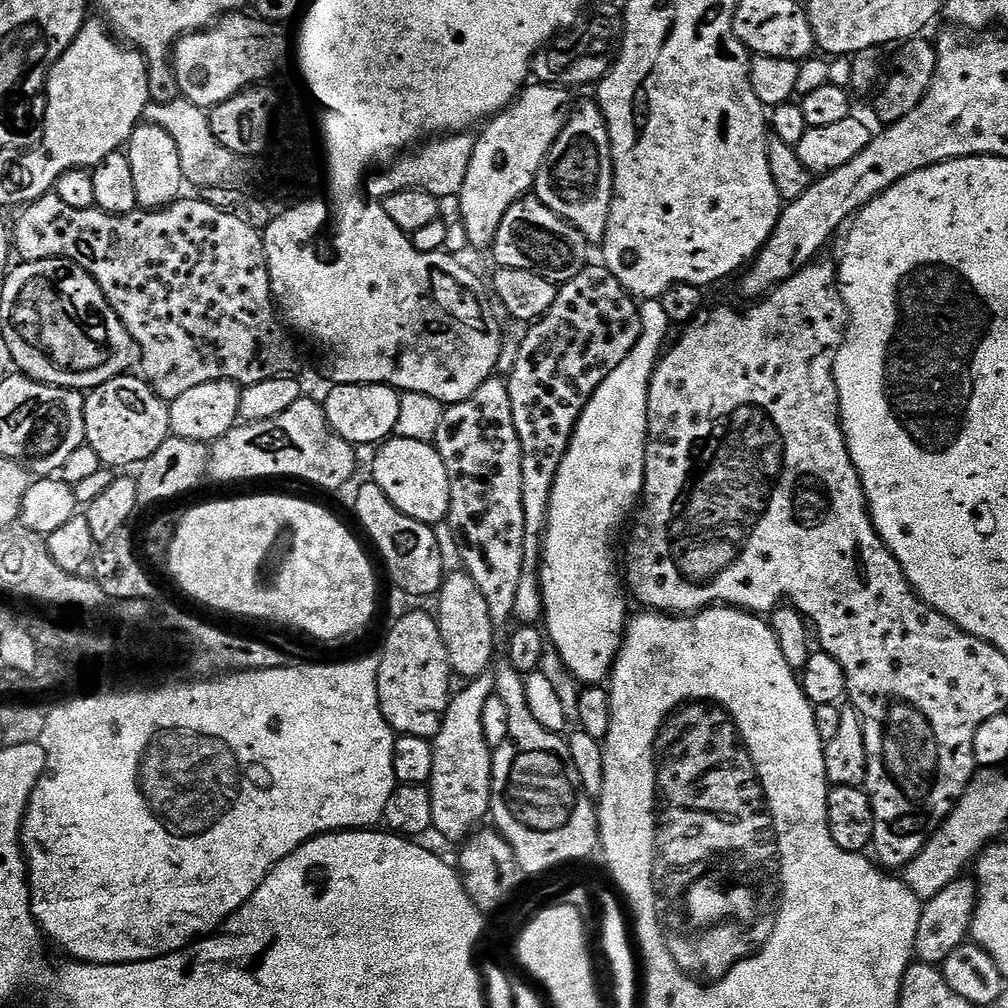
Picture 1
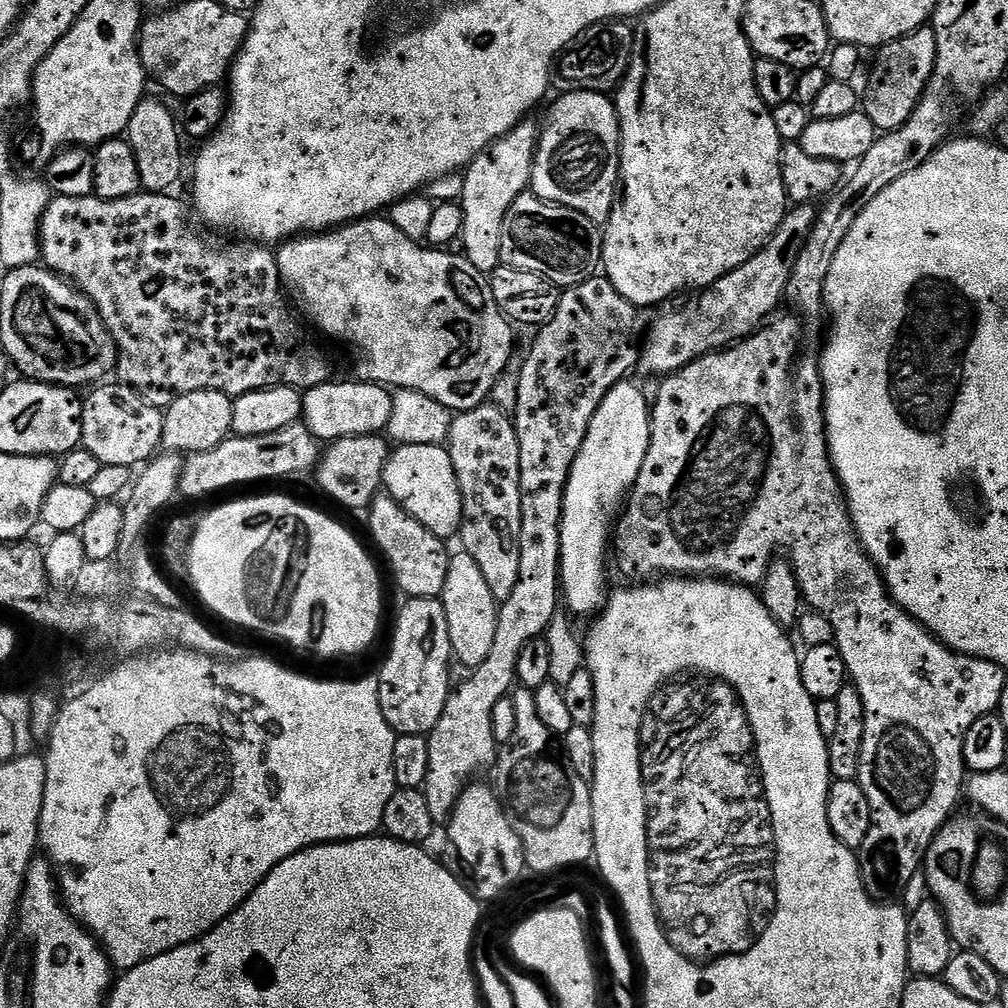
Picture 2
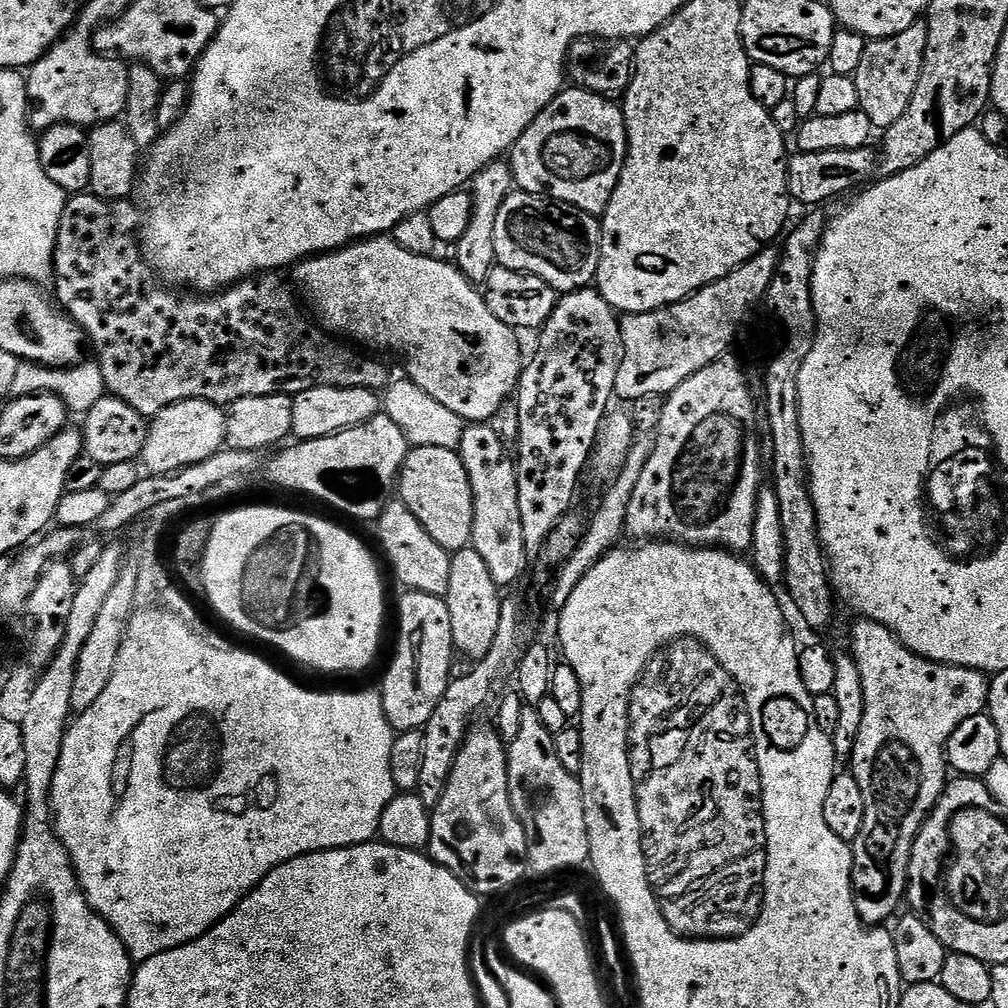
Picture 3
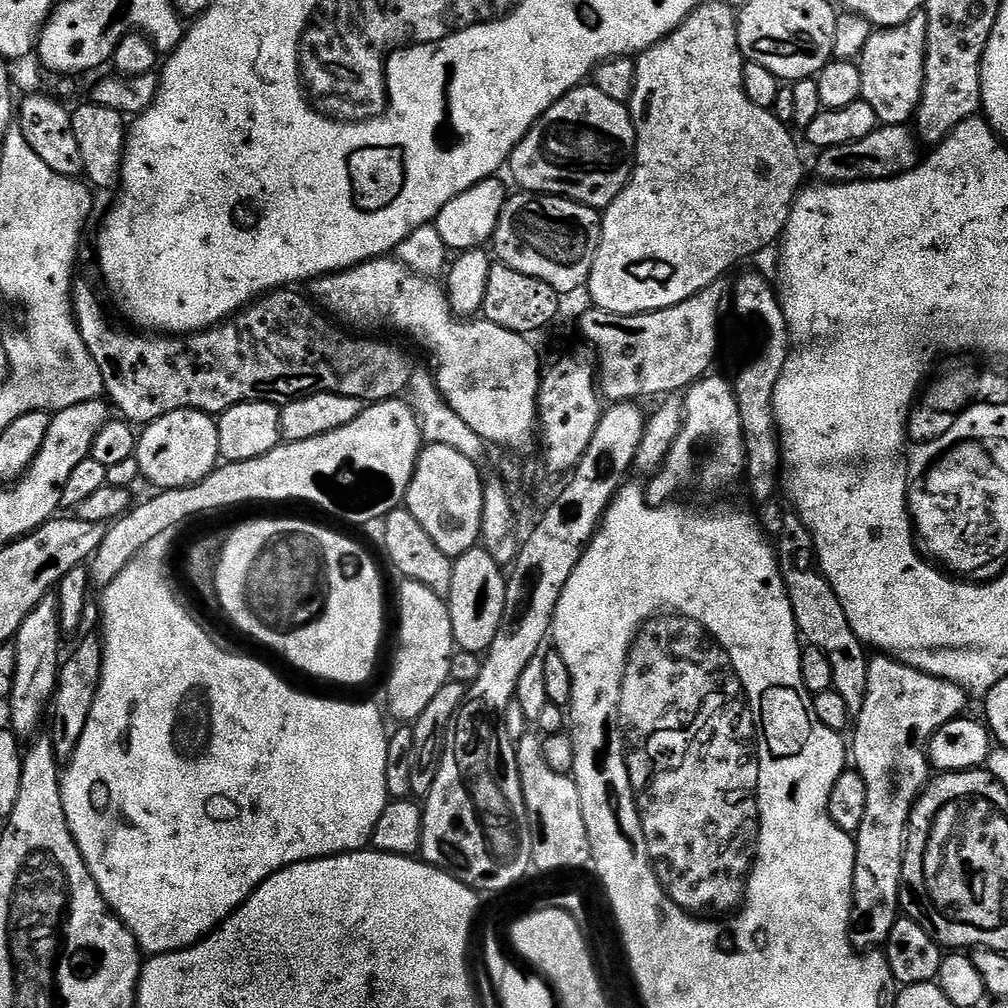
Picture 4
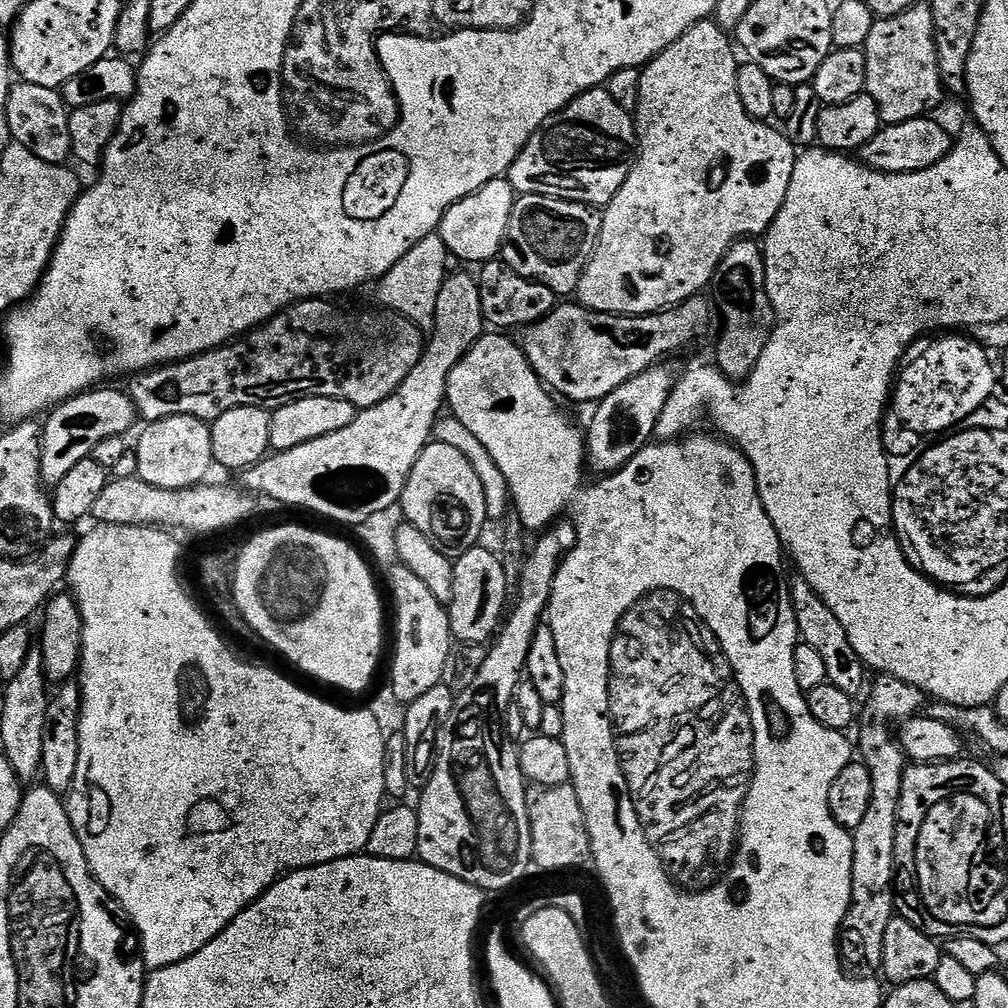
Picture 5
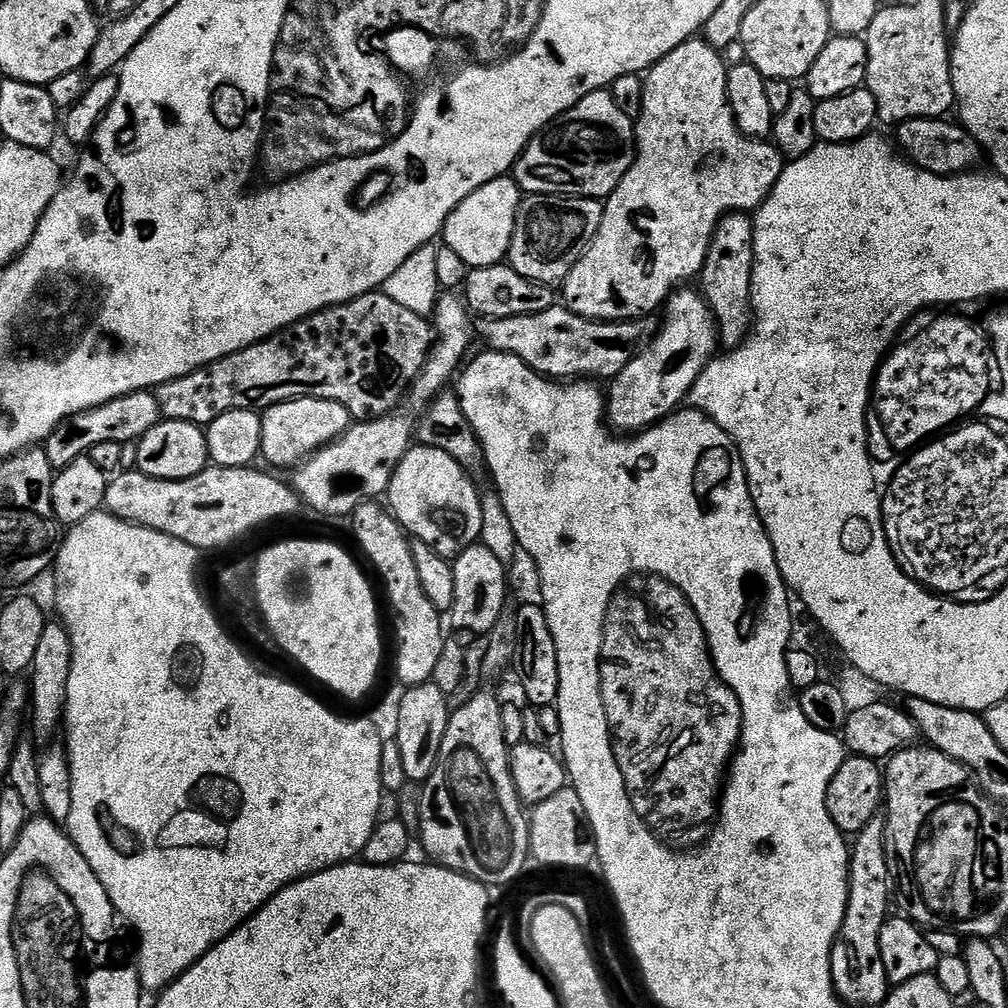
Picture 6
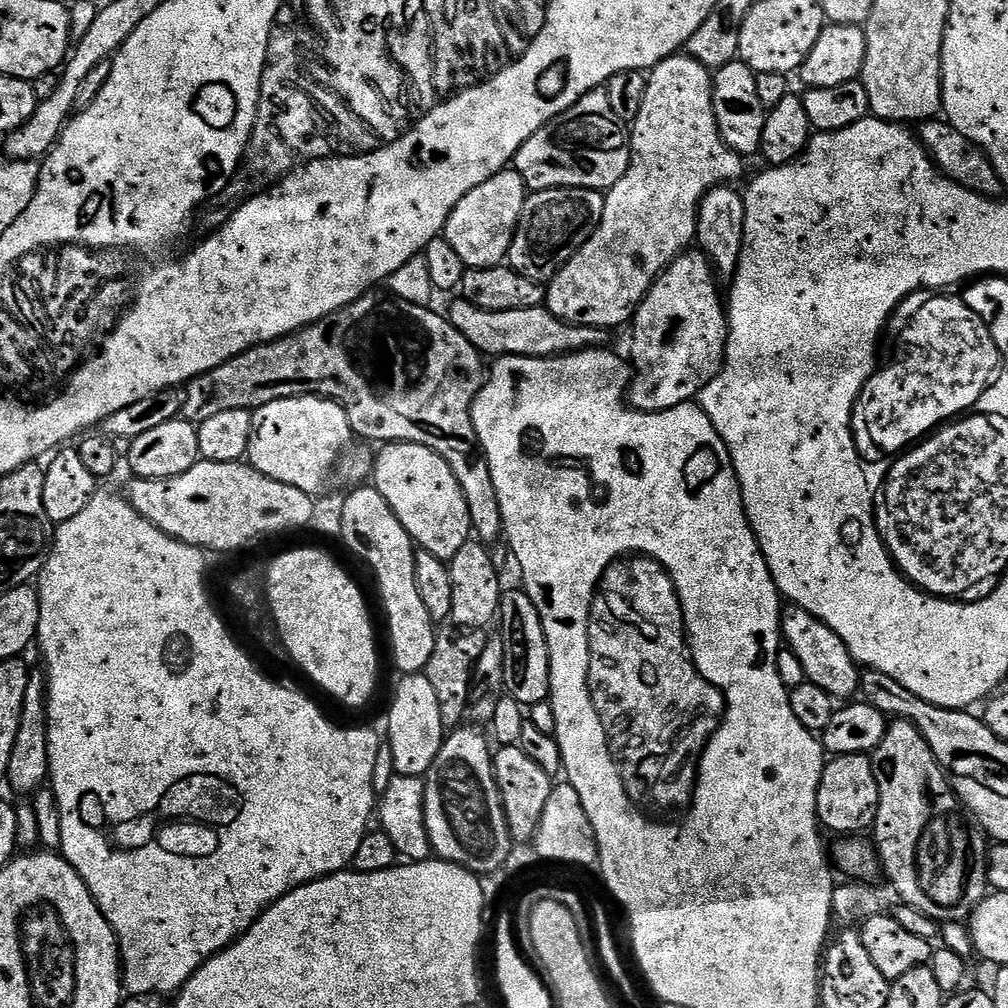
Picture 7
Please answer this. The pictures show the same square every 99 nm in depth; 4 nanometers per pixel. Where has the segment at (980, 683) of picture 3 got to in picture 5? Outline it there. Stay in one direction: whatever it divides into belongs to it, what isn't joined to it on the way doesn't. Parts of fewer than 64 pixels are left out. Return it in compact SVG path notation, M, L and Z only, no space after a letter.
M883 674L875 677L872 684L872 701L868 712L880 724L868 724L860 732L858 760L870 770L872 797L866 809L862 826L852 832L854 846L854 866L852 867L852 901L843 924L840 925L840 959L845 965L865 964L873 970L882 962L882 938L886 938L886 926L894 918L894 881L896 879L896 859L894 858L894 838L898 802L902 790L902 778L906 767L906 757L900 741L887 728L887 720L904 722L917 715L926 703L923 692L893 676Z

